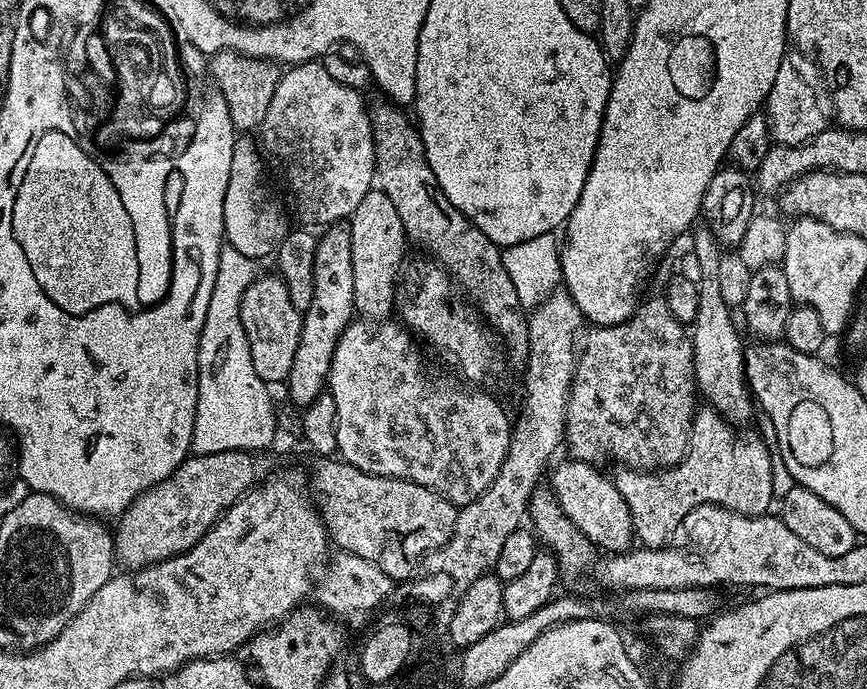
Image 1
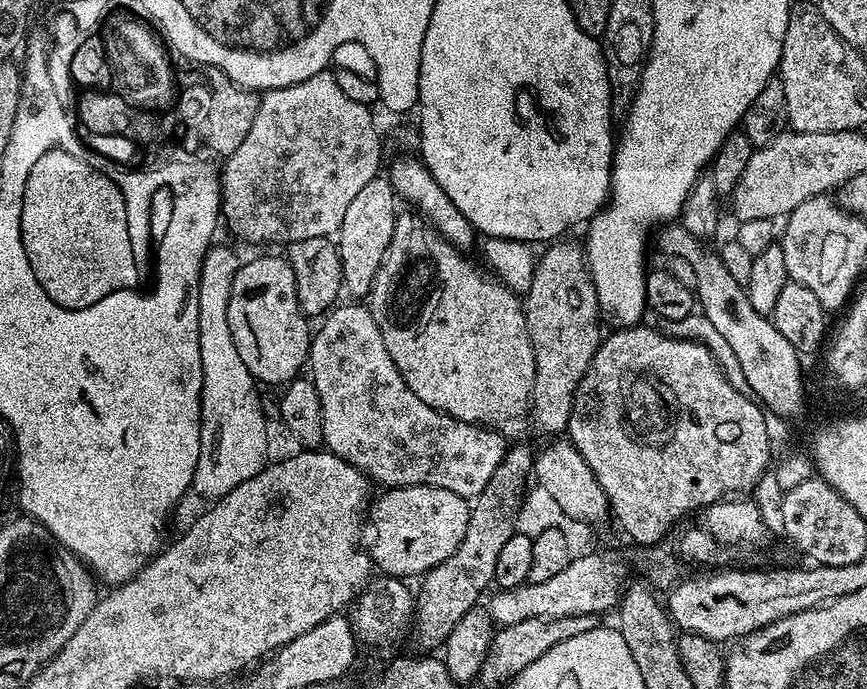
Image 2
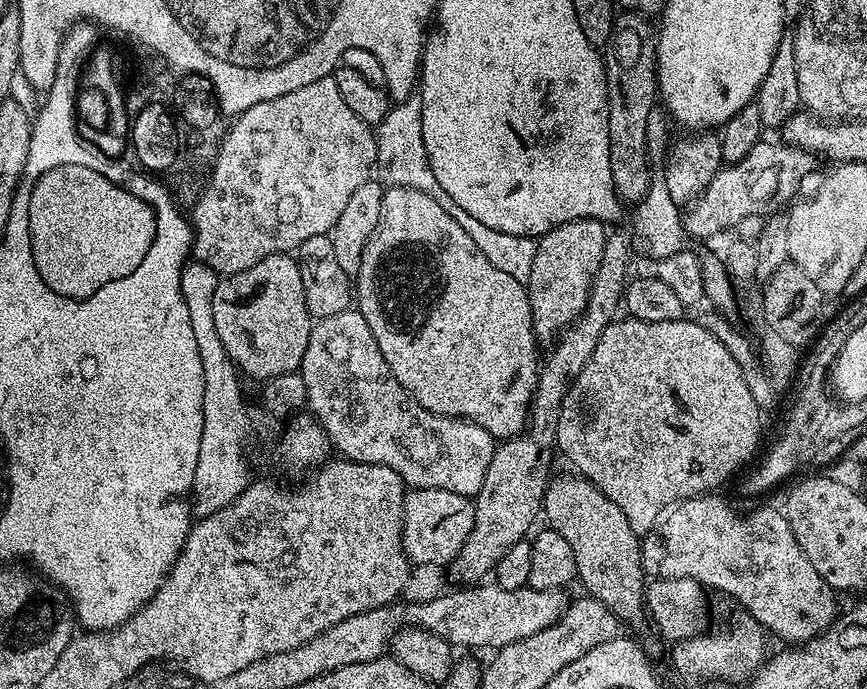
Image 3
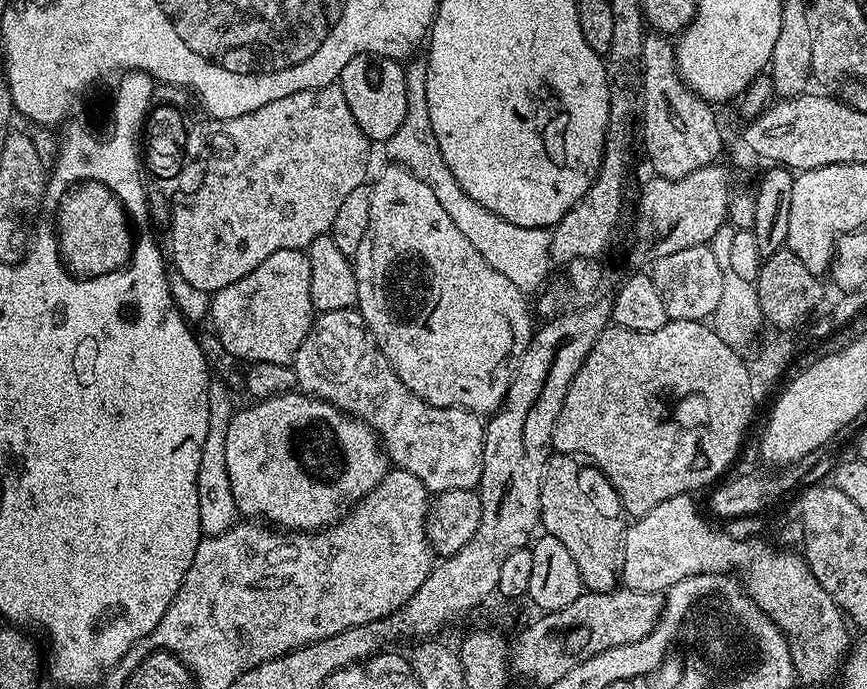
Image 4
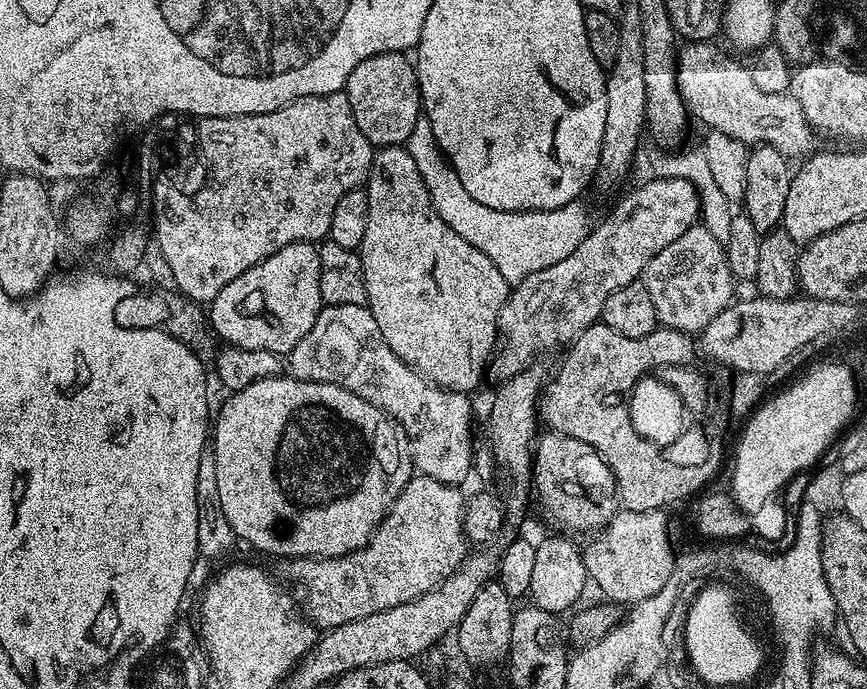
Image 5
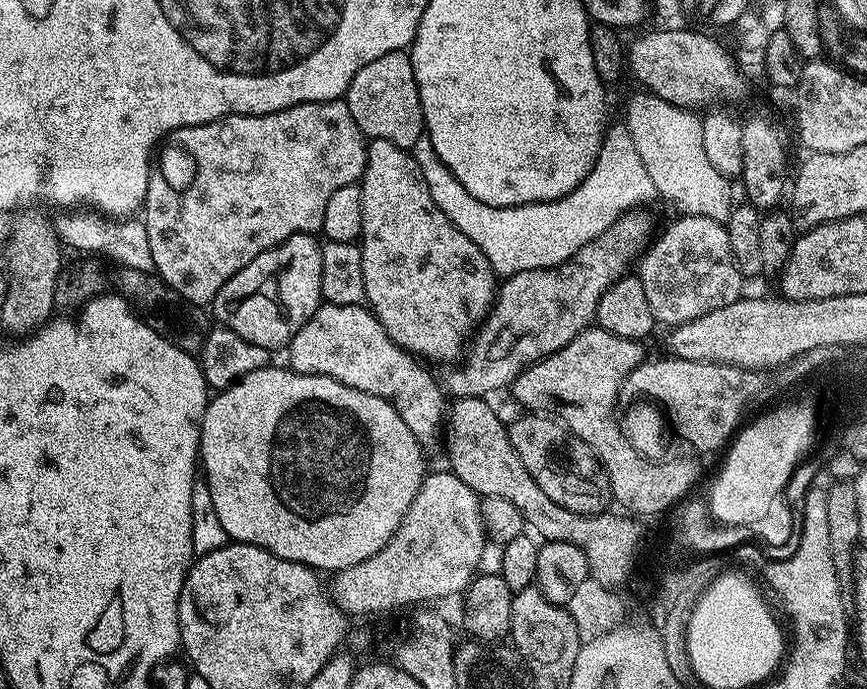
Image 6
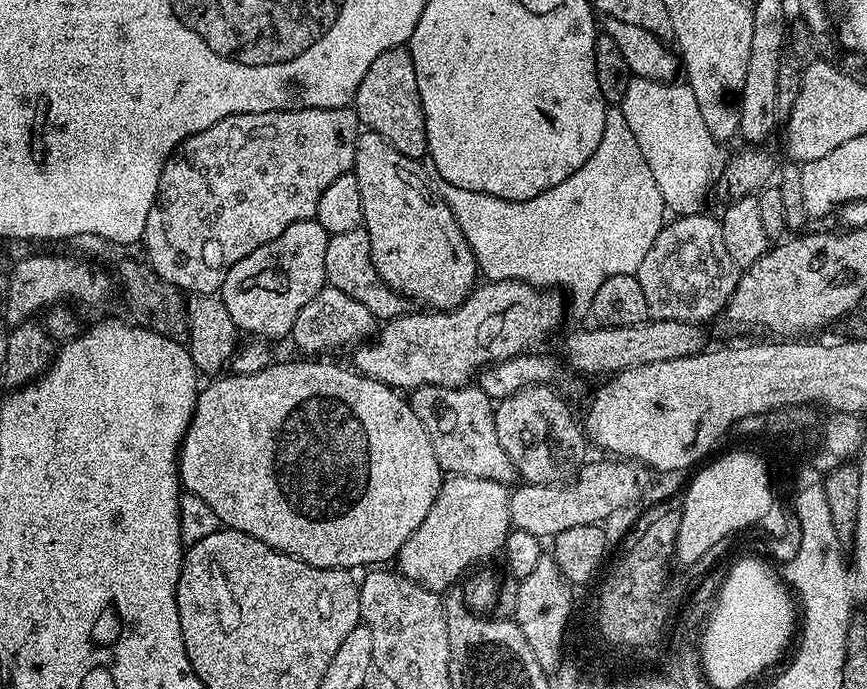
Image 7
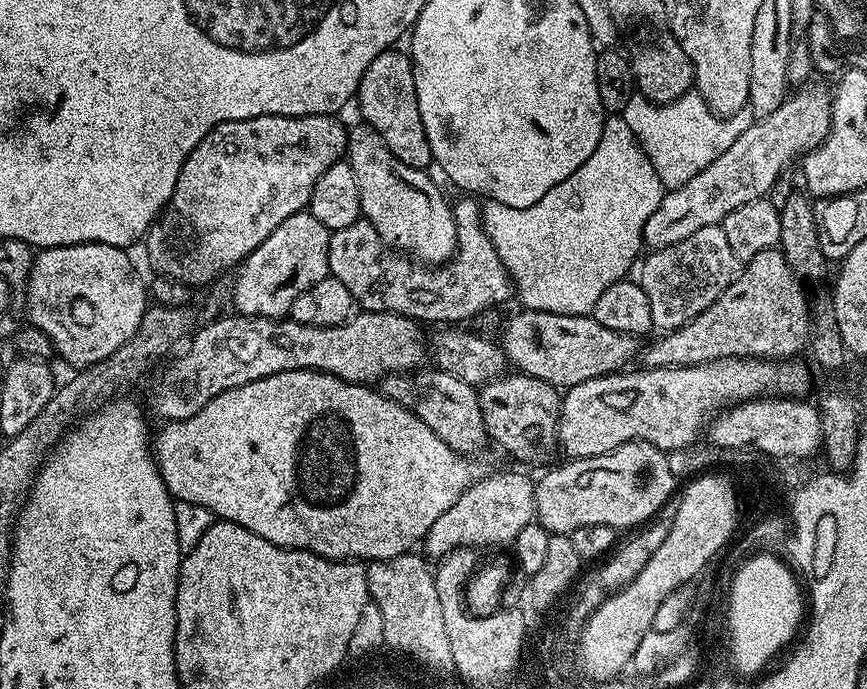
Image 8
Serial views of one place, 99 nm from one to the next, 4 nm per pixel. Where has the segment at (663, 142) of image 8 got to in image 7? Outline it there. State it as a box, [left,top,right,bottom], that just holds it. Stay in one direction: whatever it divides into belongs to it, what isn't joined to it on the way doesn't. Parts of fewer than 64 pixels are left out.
[619,76,726,216]

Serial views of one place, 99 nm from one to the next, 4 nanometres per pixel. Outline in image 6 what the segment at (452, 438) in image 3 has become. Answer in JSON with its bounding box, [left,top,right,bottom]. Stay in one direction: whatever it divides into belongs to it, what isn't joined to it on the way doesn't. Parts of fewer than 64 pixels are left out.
[287,303,446,442]

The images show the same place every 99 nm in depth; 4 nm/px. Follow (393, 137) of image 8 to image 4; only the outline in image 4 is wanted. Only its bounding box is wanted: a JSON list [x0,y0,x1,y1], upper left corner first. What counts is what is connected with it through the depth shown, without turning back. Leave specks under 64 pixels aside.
[338,56,406,142]

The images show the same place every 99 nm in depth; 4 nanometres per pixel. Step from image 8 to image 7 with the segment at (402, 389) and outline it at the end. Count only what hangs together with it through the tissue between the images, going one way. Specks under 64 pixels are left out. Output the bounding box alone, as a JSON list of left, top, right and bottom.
[410,384,517,486]

